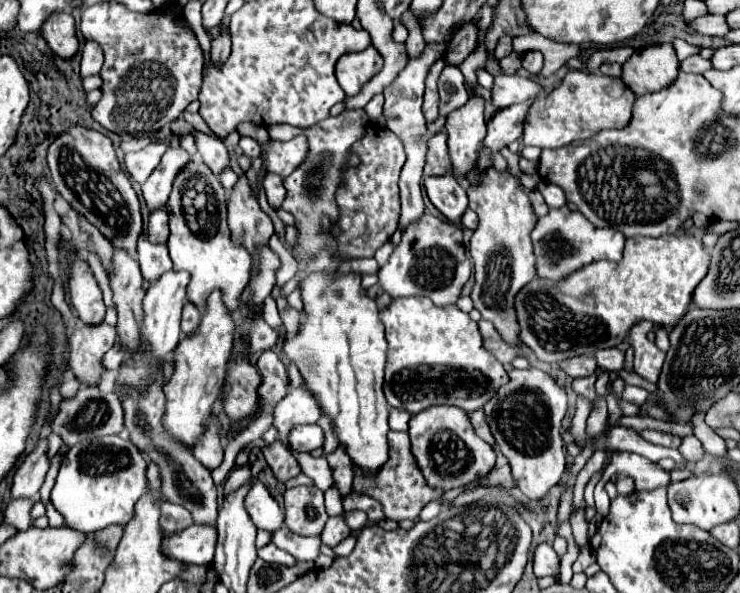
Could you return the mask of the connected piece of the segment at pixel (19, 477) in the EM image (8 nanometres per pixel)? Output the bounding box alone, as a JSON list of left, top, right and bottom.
[11,440,49,498]

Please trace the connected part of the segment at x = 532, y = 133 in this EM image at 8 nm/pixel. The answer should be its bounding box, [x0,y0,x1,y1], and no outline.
[523,70,633,148]

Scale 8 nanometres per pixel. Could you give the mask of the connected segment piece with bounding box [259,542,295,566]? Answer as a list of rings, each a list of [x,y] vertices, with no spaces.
[[[269,542],[265,548],[259,550],[259,558],[263,558],[265,562],[275,562],[275,564],[283,564],[283,566],[295,566],[295,558],[279,548],[275,548],[273,542]]]

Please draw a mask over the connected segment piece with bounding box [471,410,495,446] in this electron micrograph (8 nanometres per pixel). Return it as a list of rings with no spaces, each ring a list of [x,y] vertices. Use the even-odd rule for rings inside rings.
[[[475,410],[475,412],[471,414],[471,424],[473,424],[475,432],[477,432],[487,444],[495,446],[495,438],[493,438],[493,434],[491,434],[491,430],[489,430],[489,424],[487,424],[487,420],[485,420],[485,412],[483,412],[483,410]]]

